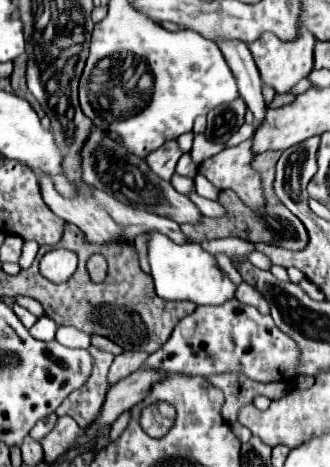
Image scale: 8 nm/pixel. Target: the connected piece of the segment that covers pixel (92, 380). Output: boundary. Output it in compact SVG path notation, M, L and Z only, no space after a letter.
M92 345L88 347L88 351L94 359L94 367L92 367L88 381L80 389L72 391L72 395L68 395L66 401L56 411L58 417L64 417L64 415L72 417L82 429L88 429L98 419L98 413L102 411L102 405L106 401L106 393L108 393L106 373L108 373L108 367L114 359L112 353L100 351Z

